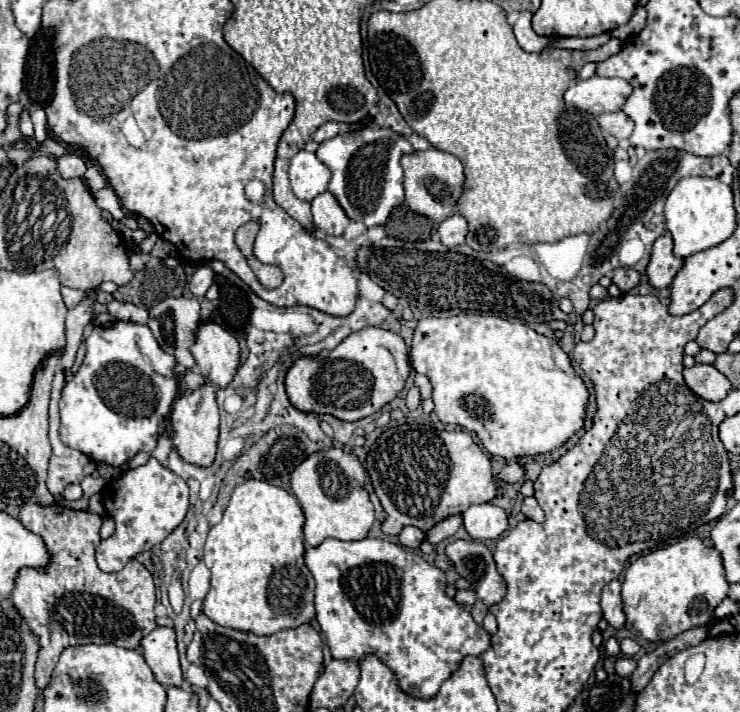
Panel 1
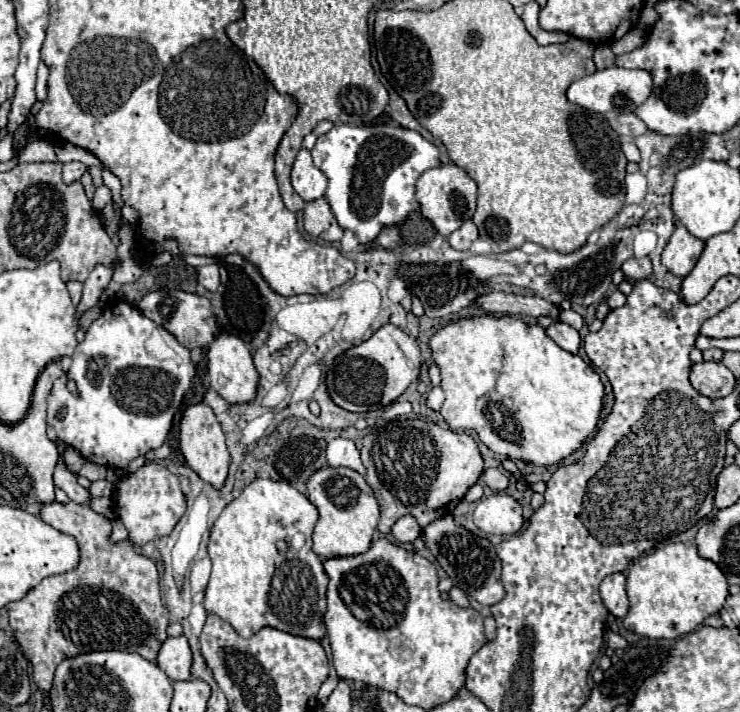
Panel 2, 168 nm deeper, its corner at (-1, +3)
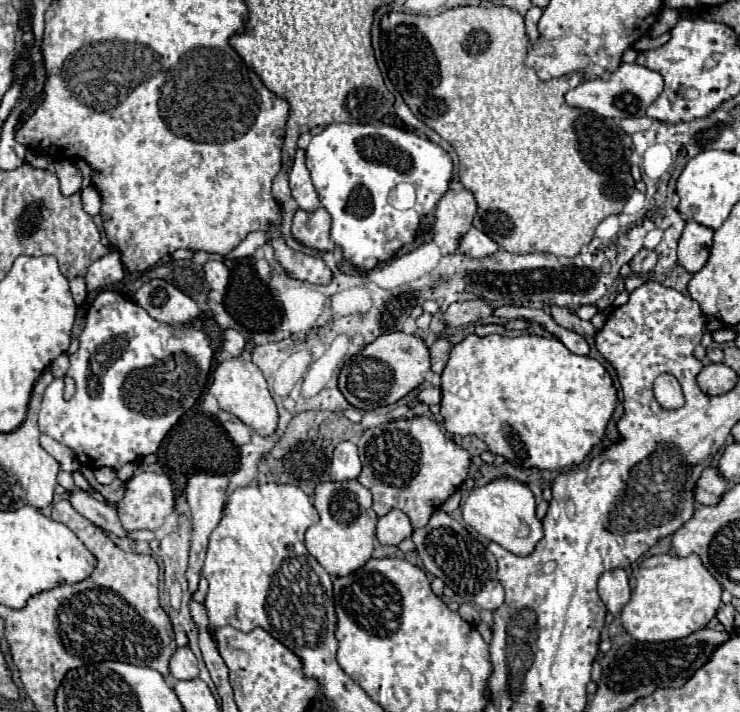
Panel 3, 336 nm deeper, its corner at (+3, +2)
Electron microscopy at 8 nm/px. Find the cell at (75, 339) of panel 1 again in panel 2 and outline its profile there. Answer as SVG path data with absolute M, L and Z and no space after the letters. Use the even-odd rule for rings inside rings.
M98 266L98 268L92 270L92 274L88 276L88 280L84 282L82 300L80 300L80 304L76 306L76 322L82 318L82 314L86 314L92 306L98 304L102 290L110 284L112 272L114 272L114 270L112 270L112 268L106 268L106 266Z

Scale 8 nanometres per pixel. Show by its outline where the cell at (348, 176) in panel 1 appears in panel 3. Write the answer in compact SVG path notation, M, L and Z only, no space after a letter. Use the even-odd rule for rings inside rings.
M332 123L322 133L314 135L306 149L306 167L312 173L312 183L322 207L332 217L330 239L342 249L344 259L350 261L358 273L372 271L378 263L392 259L404 245L414 241L420 219L436 209L438 201L448 191L454 171L450 155L430 139L392 125L374 127L358 123ZM398 183L410 183L416 189L416 203L410 209L396 209L390 203L390 195Z

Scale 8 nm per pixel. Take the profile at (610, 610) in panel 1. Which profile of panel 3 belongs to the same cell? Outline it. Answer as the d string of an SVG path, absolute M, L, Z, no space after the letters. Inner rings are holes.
M624 569L606 571L598 581L598 593L612 615L618 615L622 605L630 601L630 583Z

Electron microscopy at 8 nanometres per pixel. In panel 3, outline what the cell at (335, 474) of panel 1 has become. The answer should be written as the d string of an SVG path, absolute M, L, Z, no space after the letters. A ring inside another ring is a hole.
M356 479L344 483L320 483L314 491L314 507L320 521L306 531L306 549L310 555L316 557L332 577L346 577L366 565L374 553L374 529L378 521L378 515L372 509L370 491Z

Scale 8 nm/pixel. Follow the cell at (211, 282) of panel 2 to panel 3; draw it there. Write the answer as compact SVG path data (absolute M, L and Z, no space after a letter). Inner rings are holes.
M208 261L204 265L204 273L206 273L206 281L210 285L210 289L214 291L224 291L230 279L230 271L224 265L224 261Z

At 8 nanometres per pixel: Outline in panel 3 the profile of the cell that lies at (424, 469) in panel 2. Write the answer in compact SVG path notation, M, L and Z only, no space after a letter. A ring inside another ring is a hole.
M428 417L396 419L364 431L358 441L362 473L358 481L370 489L374 511L378 517L390 509L400 509L408 515L412 527L424 527L430 515L454 493L468 475L470 455L466 449L448 439Z

